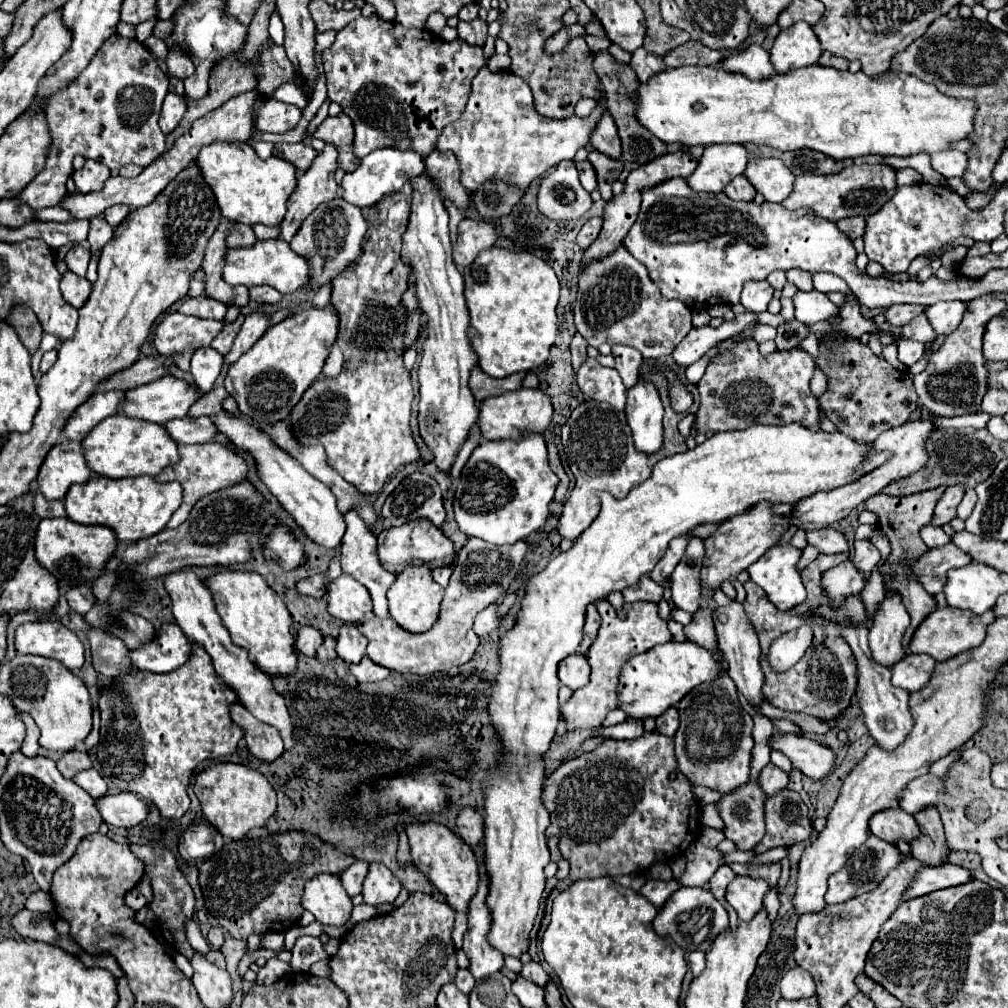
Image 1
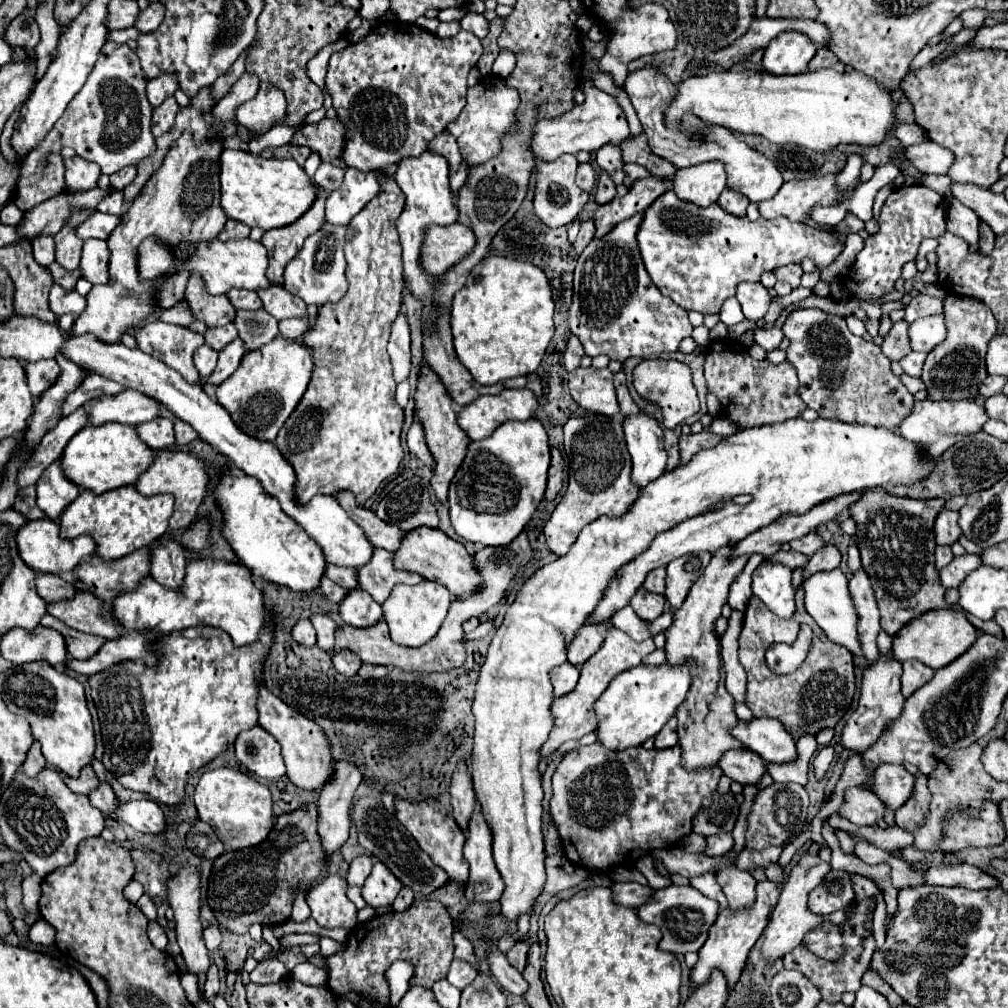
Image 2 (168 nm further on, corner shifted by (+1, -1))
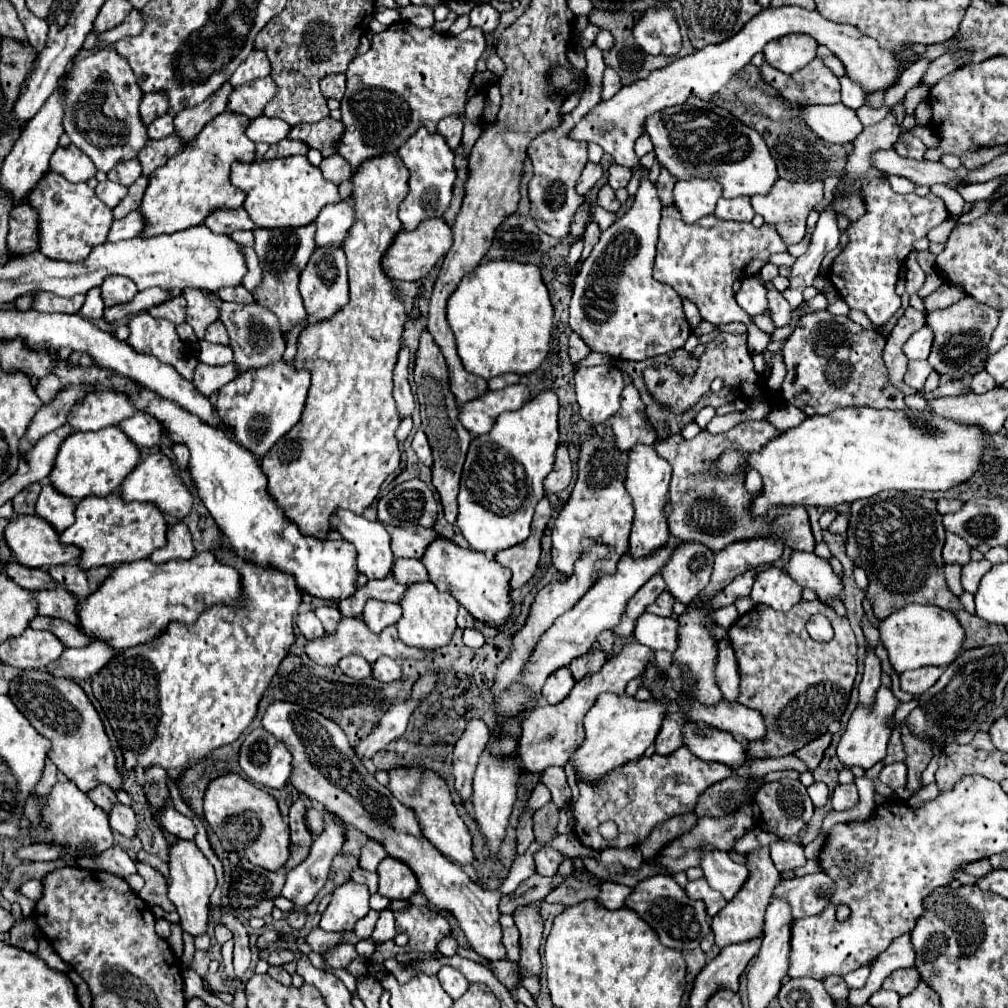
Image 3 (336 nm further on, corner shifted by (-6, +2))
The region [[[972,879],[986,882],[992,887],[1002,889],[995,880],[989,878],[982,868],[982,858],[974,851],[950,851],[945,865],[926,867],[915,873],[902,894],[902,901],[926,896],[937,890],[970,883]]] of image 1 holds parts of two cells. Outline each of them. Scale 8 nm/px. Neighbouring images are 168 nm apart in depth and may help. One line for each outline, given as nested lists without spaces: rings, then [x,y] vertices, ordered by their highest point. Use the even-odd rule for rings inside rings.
[[[950,851],[948,855],[948,862],[955,864],[955,866],[963,867],[971,873],[972,879],[986,882],[992,887],[1002,889],[995,880],[989,878],[982,868],[982,858],[980,854],[974,851]]]
[[[948,861],[942,866],[922,866],[903,892],[902,901],[926,896],[937,890],[951,888],[952,886],[970,883],[971,880],[970,872],[963,867],[950,864]]]

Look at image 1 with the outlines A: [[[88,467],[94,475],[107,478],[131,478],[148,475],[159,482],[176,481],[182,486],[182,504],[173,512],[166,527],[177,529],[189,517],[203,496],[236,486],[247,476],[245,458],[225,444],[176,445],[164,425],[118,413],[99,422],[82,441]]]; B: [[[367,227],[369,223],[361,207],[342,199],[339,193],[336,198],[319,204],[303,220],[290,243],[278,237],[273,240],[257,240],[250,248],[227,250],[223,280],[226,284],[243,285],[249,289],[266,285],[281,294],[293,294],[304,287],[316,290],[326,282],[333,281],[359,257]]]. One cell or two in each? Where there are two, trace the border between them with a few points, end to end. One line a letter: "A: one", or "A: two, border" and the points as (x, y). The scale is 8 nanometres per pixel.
A: two, border (180, 445), (178, 449), (179, 458), (154, 476)
B: two, border (289, 243), (295, 251), (301, 253), (310, 263), (311, 271), (308, 286)

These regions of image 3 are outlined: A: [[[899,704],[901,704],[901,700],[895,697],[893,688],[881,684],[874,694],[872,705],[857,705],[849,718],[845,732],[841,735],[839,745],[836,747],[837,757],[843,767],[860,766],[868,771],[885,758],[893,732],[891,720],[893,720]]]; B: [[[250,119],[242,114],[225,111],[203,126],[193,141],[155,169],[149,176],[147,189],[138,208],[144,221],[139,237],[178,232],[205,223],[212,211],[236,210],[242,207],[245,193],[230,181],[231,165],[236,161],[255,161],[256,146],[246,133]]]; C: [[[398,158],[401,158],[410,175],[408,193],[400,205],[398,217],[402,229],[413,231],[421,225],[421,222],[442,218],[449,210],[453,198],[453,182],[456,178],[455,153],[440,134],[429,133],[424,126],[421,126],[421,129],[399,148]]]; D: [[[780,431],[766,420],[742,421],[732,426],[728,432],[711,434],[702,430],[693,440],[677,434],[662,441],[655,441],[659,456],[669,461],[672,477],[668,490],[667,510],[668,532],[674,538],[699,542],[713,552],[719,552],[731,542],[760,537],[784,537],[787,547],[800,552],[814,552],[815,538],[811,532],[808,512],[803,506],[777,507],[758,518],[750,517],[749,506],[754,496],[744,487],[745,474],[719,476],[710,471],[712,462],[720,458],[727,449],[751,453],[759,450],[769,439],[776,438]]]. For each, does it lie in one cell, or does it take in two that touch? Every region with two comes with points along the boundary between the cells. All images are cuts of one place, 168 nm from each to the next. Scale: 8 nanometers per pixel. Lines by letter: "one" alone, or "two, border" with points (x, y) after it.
A: one
B: one
C: one
D: one

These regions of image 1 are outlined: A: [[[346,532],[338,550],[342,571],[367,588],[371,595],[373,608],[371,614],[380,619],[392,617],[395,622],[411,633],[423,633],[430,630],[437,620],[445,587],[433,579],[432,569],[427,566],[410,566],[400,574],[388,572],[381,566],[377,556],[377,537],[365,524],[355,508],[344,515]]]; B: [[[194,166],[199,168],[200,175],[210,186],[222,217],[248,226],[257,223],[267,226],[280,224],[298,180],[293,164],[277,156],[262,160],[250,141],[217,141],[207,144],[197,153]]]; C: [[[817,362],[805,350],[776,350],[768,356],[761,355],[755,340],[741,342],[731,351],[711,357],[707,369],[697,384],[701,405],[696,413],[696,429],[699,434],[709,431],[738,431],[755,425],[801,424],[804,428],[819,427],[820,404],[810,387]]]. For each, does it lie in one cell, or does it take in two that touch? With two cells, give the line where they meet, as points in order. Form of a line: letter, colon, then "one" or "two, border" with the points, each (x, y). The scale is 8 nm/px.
A: two, border (396, 574), (385, 593), (388, 603), (388, 614), (390, 616)
B: one
C: one

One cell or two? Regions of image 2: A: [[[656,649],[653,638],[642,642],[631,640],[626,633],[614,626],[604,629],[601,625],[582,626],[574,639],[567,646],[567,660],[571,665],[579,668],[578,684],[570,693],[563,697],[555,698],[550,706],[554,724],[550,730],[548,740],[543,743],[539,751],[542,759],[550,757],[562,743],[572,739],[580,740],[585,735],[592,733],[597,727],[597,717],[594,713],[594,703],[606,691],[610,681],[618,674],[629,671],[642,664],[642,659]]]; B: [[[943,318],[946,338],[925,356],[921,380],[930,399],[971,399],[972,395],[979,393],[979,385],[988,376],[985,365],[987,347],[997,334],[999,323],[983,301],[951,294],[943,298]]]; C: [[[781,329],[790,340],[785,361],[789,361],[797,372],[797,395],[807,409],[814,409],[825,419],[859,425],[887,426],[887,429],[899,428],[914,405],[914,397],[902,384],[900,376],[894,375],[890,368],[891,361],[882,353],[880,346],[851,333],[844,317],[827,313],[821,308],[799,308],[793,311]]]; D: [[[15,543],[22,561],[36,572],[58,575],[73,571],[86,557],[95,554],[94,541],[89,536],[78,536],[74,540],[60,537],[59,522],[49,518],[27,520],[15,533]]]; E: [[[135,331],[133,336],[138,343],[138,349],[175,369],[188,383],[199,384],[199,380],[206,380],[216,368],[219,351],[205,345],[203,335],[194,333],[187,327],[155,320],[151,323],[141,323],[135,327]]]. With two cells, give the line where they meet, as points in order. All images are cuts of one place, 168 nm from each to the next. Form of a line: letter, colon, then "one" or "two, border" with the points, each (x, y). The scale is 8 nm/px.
A: two, border (606, 629), (600, 646), (578, 667)
B: one
C: one
D: one
E: two, border (203, 344), (192, 354), (193, 365), (201, 379)

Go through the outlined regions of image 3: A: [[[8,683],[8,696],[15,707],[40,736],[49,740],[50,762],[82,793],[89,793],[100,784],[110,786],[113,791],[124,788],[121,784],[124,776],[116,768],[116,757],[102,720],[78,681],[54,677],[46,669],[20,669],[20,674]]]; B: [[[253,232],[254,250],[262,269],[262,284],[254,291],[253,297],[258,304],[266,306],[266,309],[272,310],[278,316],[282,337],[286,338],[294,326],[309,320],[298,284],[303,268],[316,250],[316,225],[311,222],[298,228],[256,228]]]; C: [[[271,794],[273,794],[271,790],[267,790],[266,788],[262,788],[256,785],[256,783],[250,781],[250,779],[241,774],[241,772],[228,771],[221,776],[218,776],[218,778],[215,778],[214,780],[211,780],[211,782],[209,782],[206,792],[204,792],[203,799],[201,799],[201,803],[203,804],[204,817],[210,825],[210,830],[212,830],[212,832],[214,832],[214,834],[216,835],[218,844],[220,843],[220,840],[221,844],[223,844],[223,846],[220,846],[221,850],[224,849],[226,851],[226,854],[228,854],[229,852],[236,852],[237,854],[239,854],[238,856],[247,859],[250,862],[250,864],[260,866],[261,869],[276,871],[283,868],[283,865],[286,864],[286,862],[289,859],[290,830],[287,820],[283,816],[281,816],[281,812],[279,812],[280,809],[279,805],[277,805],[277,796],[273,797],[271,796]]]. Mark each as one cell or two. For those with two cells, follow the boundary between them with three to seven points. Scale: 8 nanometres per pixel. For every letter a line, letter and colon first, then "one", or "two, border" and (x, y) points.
A: one
B: one
C: one

